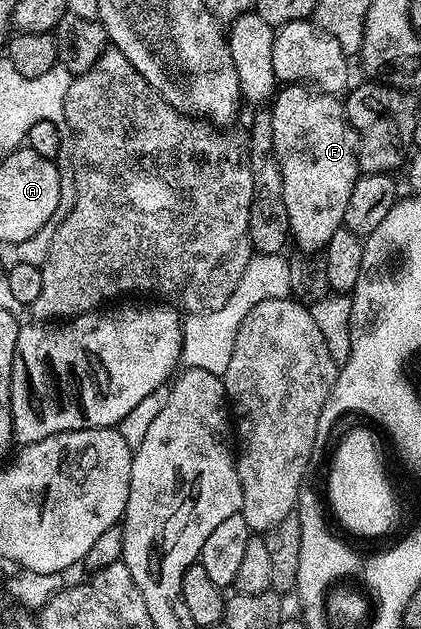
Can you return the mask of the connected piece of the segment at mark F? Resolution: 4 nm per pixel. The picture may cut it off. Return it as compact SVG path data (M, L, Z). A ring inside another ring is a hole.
M302 84L280 87L269 111L273 122L273 146L285 186L291 240L299 243L300 253L322 253L342 225L349 194L353 194L353 186L361 175L359 136L349 122L342 99Z

